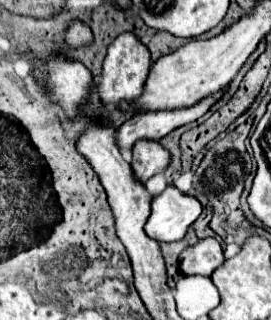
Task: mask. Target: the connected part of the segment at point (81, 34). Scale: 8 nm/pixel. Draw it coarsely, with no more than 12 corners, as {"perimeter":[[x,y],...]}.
{"perimeter":[[82,21],[66,31],[66,41],[74,47],[92,43],[92,31]]}

